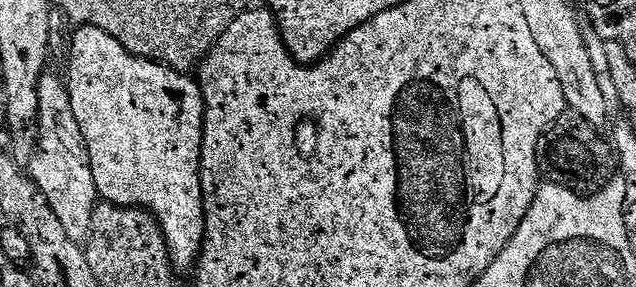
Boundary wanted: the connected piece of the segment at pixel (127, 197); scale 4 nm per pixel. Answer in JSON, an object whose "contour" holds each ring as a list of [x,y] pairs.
{"contour":[[[79,27],[76,30],[76,35],[71,39],[71,56],[67,59],[67,75],[65,74],[65,82],[67,85],[67,92],[69,93],[69,101],[73,107],[73,117],[77,119],[77,125],[81,131],[81,137],[83,143],[87,147],[87,160],[91,166],[91,173],[93,175],[93,181],[95,182],[95,194],[104,203],[112,203],[118,207],[136,207],[140,211],[148,211],[149,214],[155,217],[155,220],[159,223],[159,228],[163,230],[163,240],[167,243],[167,255],[171,258],[172,264],[179,265],[179,263],[191,263],[194,264],[198,260],[202,249],[203,241],[205,238],[205,224],[203,222],[203,186],[199,184],[199,146],[203,144],[203,94],[199,91],[198,82],[190,74],[175,71],[172,67],[165,67],[161,63],[154,63],[152,59],[142,59],[136,55],[129,54],[123,46],[113,37],[109,37],[109,33],[105,33],[101,29],[96,27]]]}

